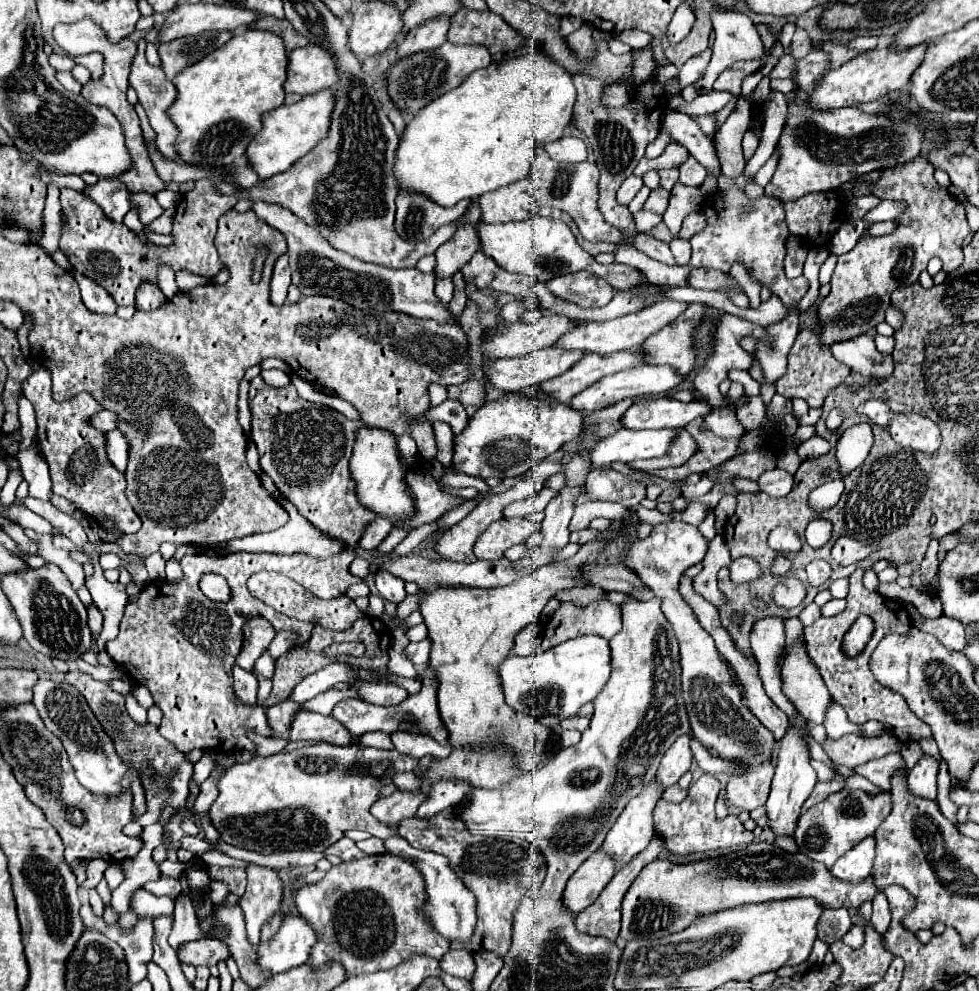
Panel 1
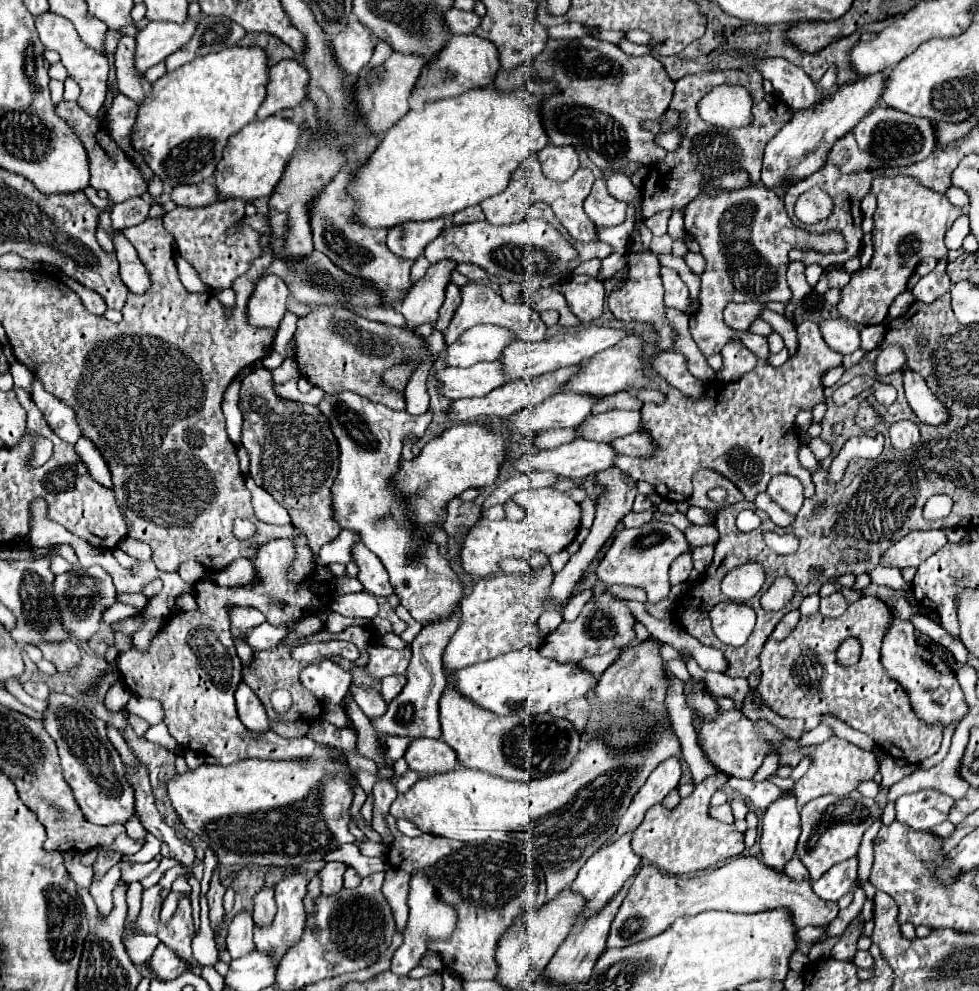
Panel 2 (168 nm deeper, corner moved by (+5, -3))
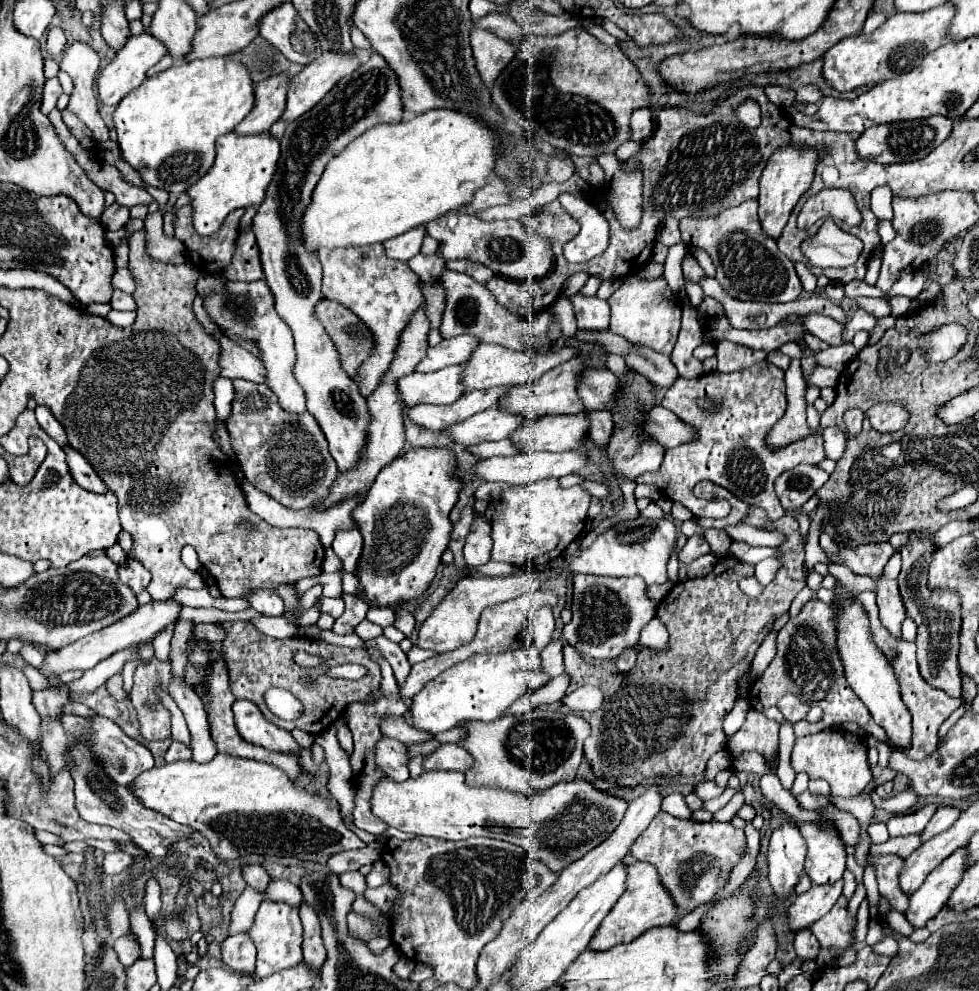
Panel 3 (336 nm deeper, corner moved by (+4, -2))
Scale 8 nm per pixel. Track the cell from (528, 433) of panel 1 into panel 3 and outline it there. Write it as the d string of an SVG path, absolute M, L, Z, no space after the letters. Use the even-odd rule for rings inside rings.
M447 447L411 449L391 461L387 467L383 467L383 471L379 471L375 483L367 491L365 501L353 511L353 517L365 539L357 579L367 599L375 601L377 605L395 605L401 601L417 599L429 587L435 577L437 565L441 563L441 555L449 545L453 531L449 513L455 507L463 487L465 483L459 477L459 463L455 459L455 451Z

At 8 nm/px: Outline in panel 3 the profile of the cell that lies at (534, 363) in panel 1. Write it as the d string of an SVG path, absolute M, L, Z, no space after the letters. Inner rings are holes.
M451 365L433 373L411 373L405 379L399 379L399 391L407 407L433 403L433 405L447 405L457 401L467 387L463 385L463 371L461 365Z

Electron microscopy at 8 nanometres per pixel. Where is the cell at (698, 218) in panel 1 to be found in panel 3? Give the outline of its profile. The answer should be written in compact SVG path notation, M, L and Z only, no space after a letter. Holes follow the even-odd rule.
M691 253L687 255L687 257L683 257L683 273L687 275L687 277L691 277L693 281L699 281L701 277L703 277L703 269L701 269L701 265L697 263L697 259L695 257L691 257Z

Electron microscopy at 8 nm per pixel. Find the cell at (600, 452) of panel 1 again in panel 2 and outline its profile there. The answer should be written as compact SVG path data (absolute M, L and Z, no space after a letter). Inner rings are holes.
M574 440L574 442L568 442L568 444L562 444L558 448L552 448L552 450L540 450L536 454L522 454L518 460L512 462L514 470L520 472L520 474L526 474L526 472L544 472L544 470L550 470L562 478L586 478L588 474L596 474L600 470L606 470L614 464L614 448L610 448L610 444L600 444L600 442L594 442L594 440Z

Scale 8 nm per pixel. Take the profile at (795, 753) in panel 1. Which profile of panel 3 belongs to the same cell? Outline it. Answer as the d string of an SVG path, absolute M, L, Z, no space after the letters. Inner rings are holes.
M785 821L771 833L767 851L767 879L781 901L789 899L795 883L799 881L799 875L803 873L805 853L805 841L795 823Z

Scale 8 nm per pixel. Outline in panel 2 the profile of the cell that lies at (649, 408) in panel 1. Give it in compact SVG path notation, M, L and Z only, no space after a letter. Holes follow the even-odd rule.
M610 410L604 414L590 414L578 428L578 436L594 442L612 442L620 436L638 432L640 412Z

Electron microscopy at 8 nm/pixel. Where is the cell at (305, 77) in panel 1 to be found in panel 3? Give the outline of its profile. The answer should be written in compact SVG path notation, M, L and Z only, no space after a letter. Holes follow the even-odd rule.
M273 75L271 79L261 81L255 87L255 109L239 123L239 127L235 127L235 133L255 135L255 133L269 131L271 125L285 111L289 83L291 77L287 75Z

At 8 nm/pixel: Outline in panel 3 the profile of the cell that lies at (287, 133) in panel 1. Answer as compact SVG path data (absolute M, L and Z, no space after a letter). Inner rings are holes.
M225 133L217 139L217 157L211 171L195 183L187 193L193 205L193 225L201 235L213 235L223 219L239 207L261 205L265 199L267 185L271 183L279 159L279 139L261 133L261 135L237 135Z

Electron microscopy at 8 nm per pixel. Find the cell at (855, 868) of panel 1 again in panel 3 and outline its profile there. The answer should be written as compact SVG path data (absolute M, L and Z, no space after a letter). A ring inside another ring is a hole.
M843 879L835 881L833 885L811 885L809 891L797 895L797 899L789 905L787 915L789 915L789 927L793 931L801 931L815 923L815 919L821 919L835 901L839 899L843 889Z

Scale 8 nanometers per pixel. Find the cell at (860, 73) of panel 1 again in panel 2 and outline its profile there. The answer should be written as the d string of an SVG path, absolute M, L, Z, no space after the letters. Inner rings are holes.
M872 74L872 76L860 78L852 84L838 88L836 94L828 96L822 104L810 108L810 112L808 110L794 112L794 118L768 142L768 146L764 150L762 184L766 188L774 190L778 196L784 196L792 184L818 172L826 164L830 148L842 136L852 132L854 126L878 104L884 82L886 82L884 74ZM788 178L790 178L790 184L786 182Z

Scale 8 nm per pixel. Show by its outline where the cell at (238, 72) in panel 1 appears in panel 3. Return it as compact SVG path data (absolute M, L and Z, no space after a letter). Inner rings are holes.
M207 57L195 63L179 63L171 69L147 77L135 91L123 97L113 113L119 147L127 163L135 167L141 179L169 193L183 193L195 185L215 159L215 139L233 131L255 107L255 83L245 63L231 57Z

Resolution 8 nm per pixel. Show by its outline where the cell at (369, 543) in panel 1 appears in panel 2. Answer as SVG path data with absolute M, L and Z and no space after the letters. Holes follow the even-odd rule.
M340 532L338 540L332 540L330 544L324 544L320 548L320 564L322 566L328 566L332 562L348 564L352 560L350 552L352 552L352 546L356 542L360 542L358 534L354 534L354 532Z

